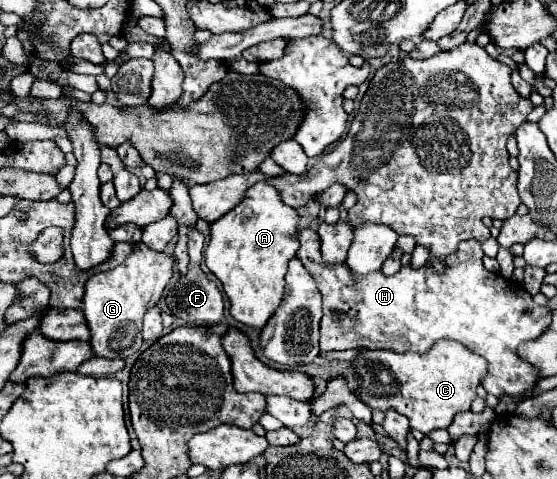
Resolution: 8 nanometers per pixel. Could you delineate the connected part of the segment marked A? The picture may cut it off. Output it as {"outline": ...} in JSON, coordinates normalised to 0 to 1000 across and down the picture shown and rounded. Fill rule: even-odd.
{"outline":[[[467,380],[445,397],[431,430],[402,447],[402,455],[388,459],[377,476],[377,509],[366,522],[366,547],[399,589],[413,626],[417,664],[456,689],[470,689],[510,618],[517,547],[535,522],[535,443],[510,430],[488,388]]]}

